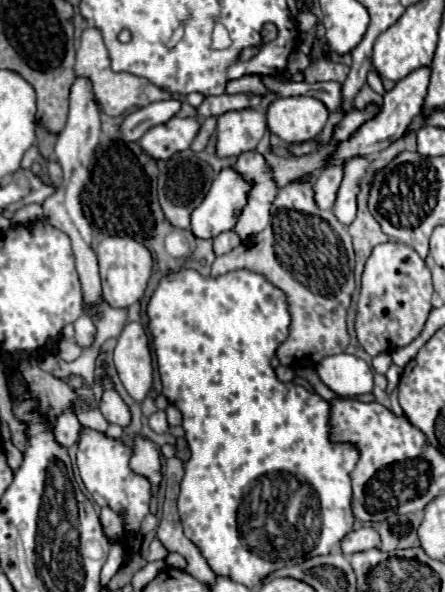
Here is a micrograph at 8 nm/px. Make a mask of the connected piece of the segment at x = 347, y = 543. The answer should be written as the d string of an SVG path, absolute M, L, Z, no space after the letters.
M360 527L356 531L350 531L342 539L342 551L344 555L352 555L358 551L368 551L372 547L380 545L380 535L374 527Z

